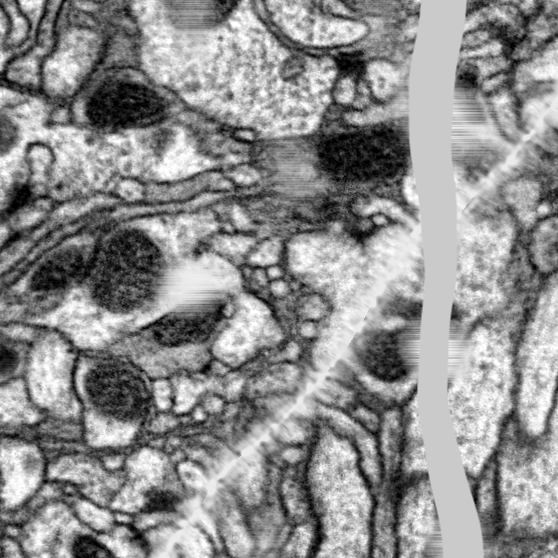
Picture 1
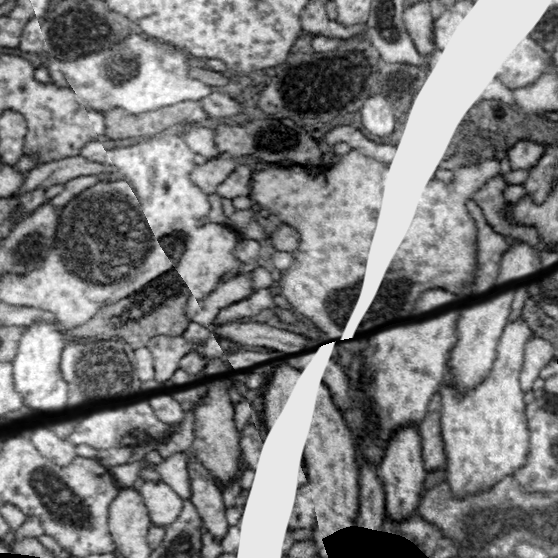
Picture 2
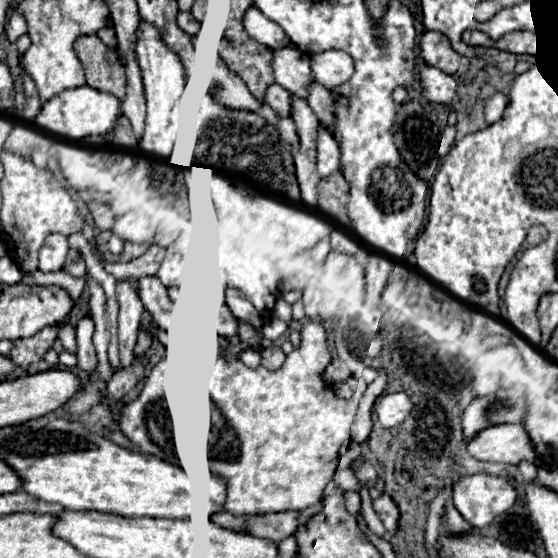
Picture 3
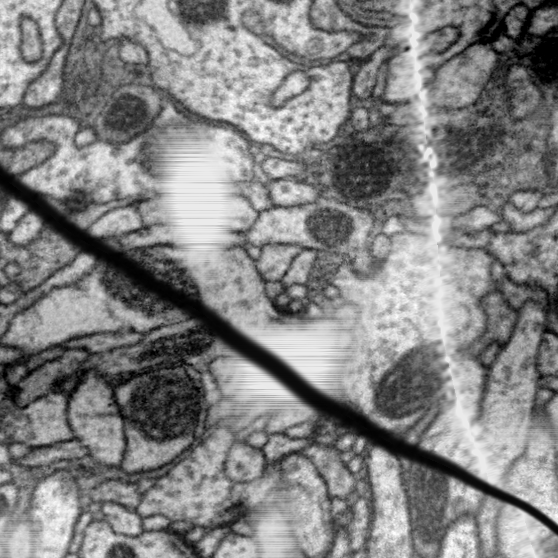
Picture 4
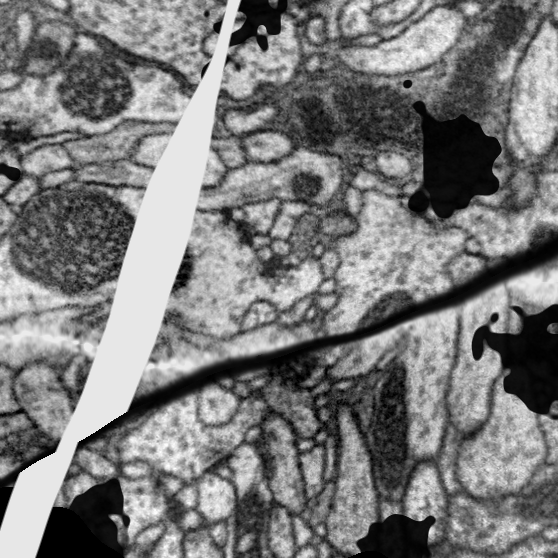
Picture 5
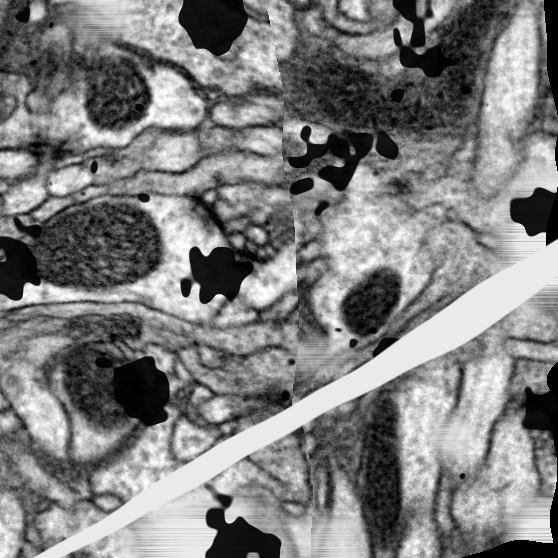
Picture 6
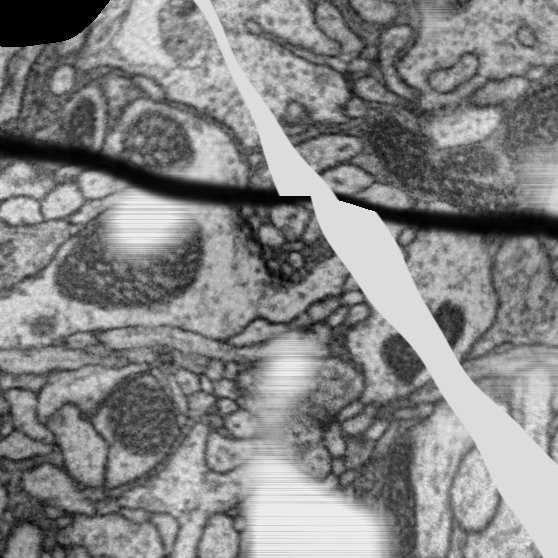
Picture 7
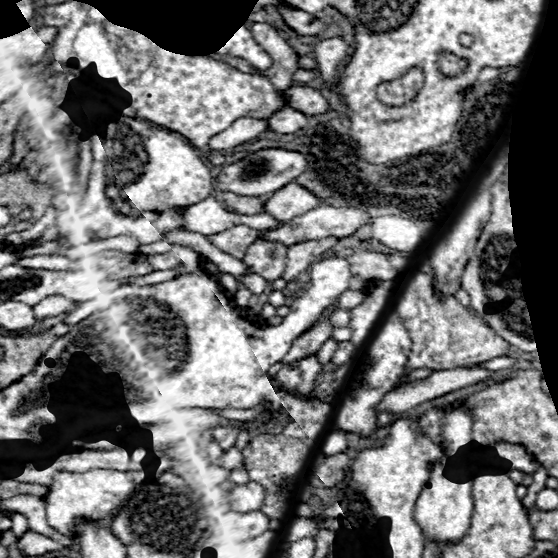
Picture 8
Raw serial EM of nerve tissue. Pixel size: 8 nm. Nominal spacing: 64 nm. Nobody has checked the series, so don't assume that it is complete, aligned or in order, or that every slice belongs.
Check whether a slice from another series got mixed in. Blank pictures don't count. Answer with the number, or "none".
none

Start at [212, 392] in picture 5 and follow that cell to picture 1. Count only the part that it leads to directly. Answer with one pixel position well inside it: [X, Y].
[191, 476]

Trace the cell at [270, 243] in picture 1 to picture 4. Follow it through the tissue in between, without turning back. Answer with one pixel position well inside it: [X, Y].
[300, 271]

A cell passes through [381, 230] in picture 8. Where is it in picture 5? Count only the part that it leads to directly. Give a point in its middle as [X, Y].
[393, 165]

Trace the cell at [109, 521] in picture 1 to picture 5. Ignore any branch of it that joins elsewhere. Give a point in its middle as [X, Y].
[100, 468]

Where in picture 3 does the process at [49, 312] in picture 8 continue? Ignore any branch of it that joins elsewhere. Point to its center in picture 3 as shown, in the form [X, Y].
[290, 68]

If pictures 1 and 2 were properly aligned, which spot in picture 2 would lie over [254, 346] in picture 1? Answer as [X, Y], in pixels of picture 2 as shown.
[218, 276]

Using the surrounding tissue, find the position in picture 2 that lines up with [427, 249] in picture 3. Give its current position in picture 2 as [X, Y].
[210, 45]

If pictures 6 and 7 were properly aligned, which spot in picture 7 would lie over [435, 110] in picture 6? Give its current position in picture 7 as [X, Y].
[501, 190]

